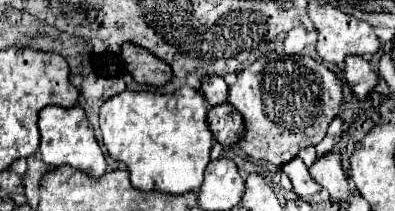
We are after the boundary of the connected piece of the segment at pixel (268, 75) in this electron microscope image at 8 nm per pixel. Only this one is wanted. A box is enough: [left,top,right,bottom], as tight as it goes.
[228,54,342,166]

